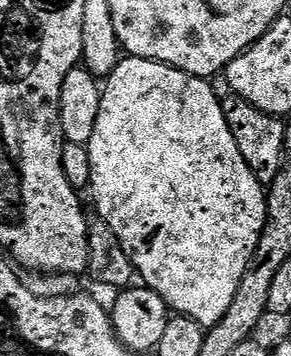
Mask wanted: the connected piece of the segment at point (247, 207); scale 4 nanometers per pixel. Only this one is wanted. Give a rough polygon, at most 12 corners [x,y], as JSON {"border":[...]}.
{"border":[[136,56],[86,144],[98,219],[212,328],[267,224],[206,79]]}

